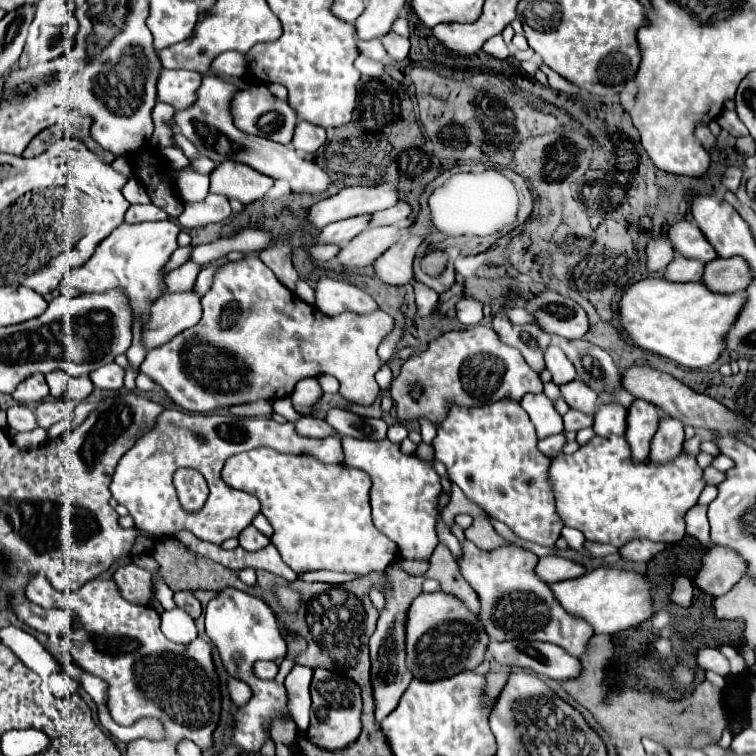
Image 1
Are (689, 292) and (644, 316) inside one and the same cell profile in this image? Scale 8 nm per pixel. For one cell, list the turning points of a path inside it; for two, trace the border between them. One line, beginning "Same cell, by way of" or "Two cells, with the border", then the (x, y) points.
Same cell, by way of (668, 303)

